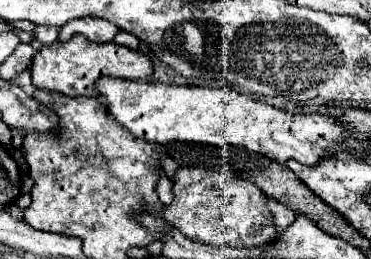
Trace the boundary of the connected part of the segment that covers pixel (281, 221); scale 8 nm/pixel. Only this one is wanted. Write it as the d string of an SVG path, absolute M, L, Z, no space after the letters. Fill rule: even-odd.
M266 196L266 206L268 206L268 210L272 212L272 216L274 216L274 226L276 226L278 230L286 230L286 228L296 220L296 214L294 214L288 206L278 204L278 200L274 200L274 198L268 198L268 196Z

